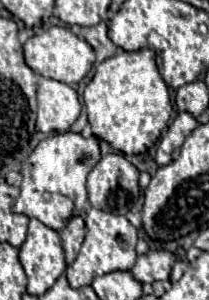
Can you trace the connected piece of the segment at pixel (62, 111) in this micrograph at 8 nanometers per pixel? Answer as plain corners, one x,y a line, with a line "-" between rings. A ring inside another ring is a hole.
44,79
38,85
38,119
36,129
42,133
66,131
80,115
78,93
68,83

